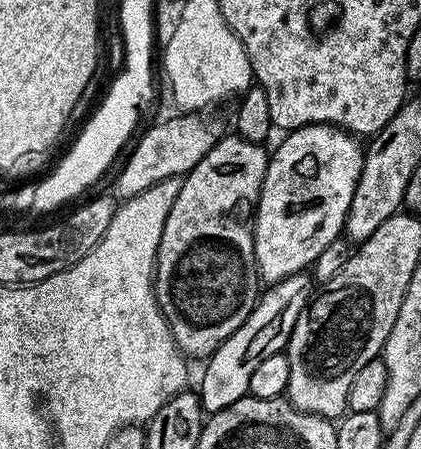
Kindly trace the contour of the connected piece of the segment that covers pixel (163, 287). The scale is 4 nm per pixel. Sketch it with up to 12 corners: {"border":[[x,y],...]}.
{"border":[[225,134],[183,176],[156,304],[213,355],[262,294],[249,224],[269,152]]}

